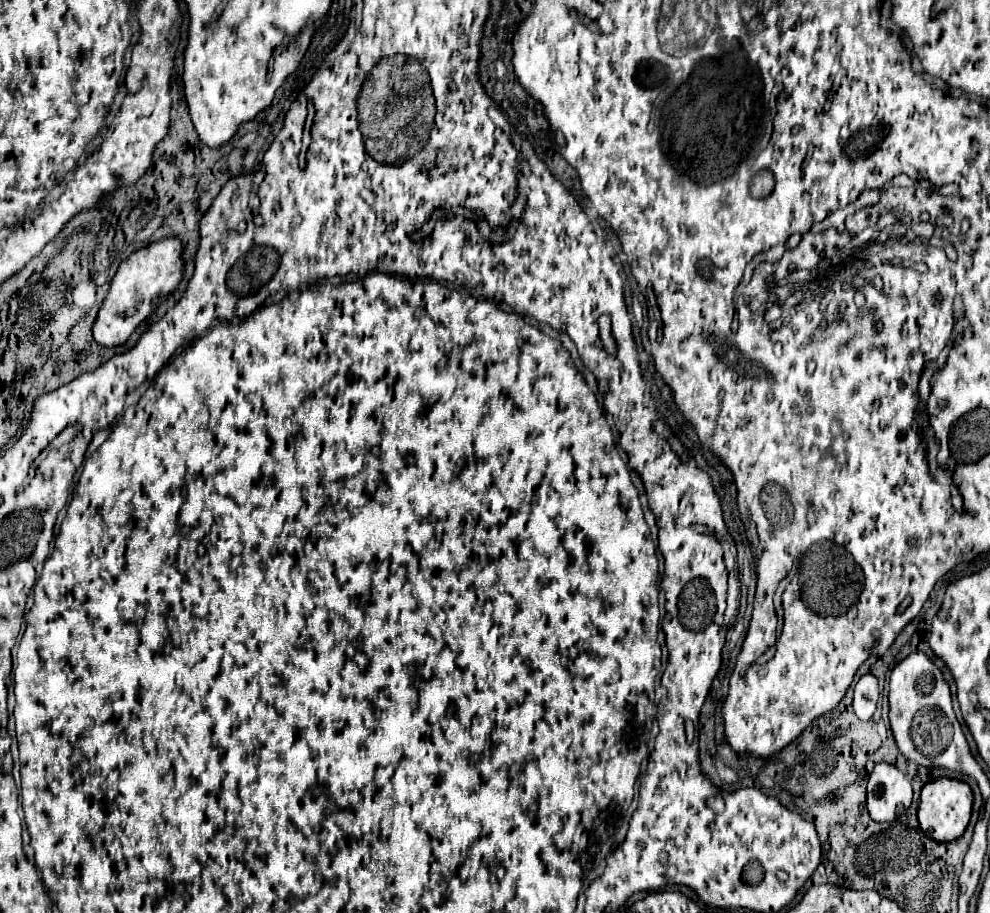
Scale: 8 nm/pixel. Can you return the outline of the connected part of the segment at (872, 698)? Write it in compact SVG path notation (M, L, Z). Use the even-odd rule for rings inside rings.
M865 674L855 684L853 696L853 710L861 720L869 720L877 708L879 700L879 682L873 674Z

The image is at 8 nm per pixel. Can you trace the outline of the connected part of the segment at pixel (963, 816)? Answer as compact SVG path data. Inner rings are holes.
M951 778L931 780L921 790L921 802L919 802L919 810L917 810L919 826L929 838L933 838L937 842L957 840L963 836L963 832L969 824L971 808L973 808L973 792L971 792L969 784L965 784L961 780L951 780Z

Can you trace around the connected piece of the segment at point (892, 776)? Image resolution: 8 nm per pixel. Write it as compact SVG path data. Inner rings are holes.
M877 764L867 782L867 810L875 822L891 822L911 806L911 782L891 764Z

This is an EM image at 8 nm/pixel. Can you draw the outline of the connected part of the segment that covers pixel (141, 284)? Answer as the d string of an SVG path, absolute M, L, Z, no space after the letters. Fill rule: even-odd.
M169 236L159 242L153 242L145 248L133 252L125 262L121 262L109 294L97 314L93 324L93 338L101 346L123 344L131 332L161 304L167 296L179 286L183 278L183 242L179 236Z

